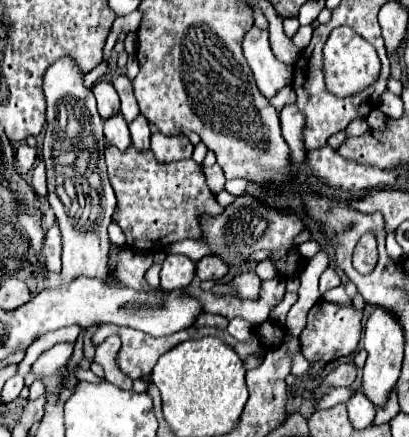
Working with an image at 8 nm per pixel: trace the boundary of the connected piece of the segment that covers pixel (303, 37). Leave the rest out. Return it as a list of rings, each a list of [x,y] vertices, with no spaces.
[[[301,26],[301,28],[299,28],[299,32],[295,34],[293,42],[303,50],[303,48],[311,42],[311,34],[313,34],[313,28],[311,28],[311,26],[307,26],[307,28],[305,28],[305,26]]]

